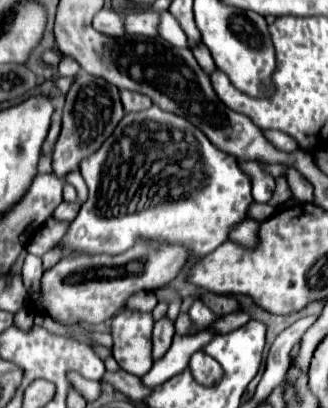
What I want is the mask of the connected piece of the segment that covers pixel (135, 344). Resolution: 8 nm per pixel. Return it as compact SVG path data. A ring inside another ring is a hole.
M123 310L113 318L111 334L115 340L113 356L119 366L129 372L143 376L151 370L151 314L141 314L135 310Z

